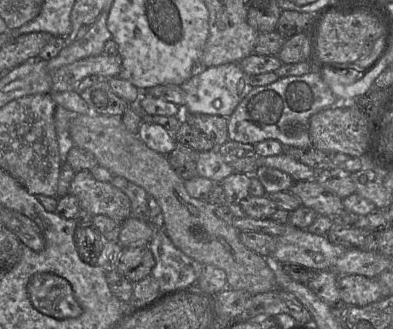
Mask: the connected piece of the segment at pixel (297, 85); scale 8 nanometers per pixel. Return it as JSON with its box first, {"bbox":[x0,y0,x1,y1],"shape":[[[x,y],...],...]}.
{"bbox":[228,70,337,148],"shape":[[[311,70],[301,76],[287,76],[266,86],[253,87],[228,118],[229,140],[255,145],[274,139],[284,147],[309,148],[310,118],[337,103],[337,97],[325,83],[321,72]]]}

